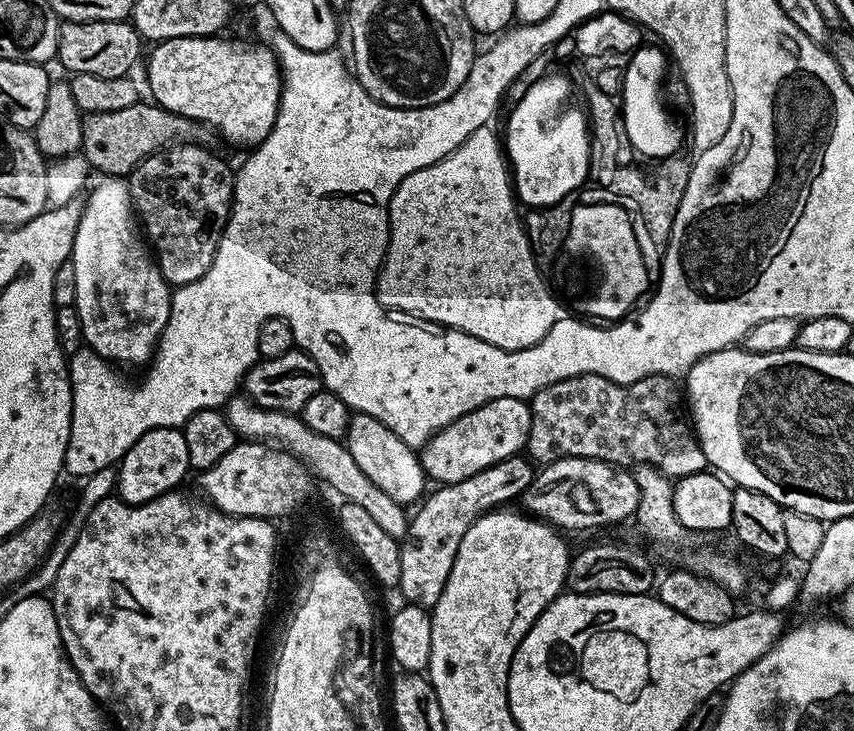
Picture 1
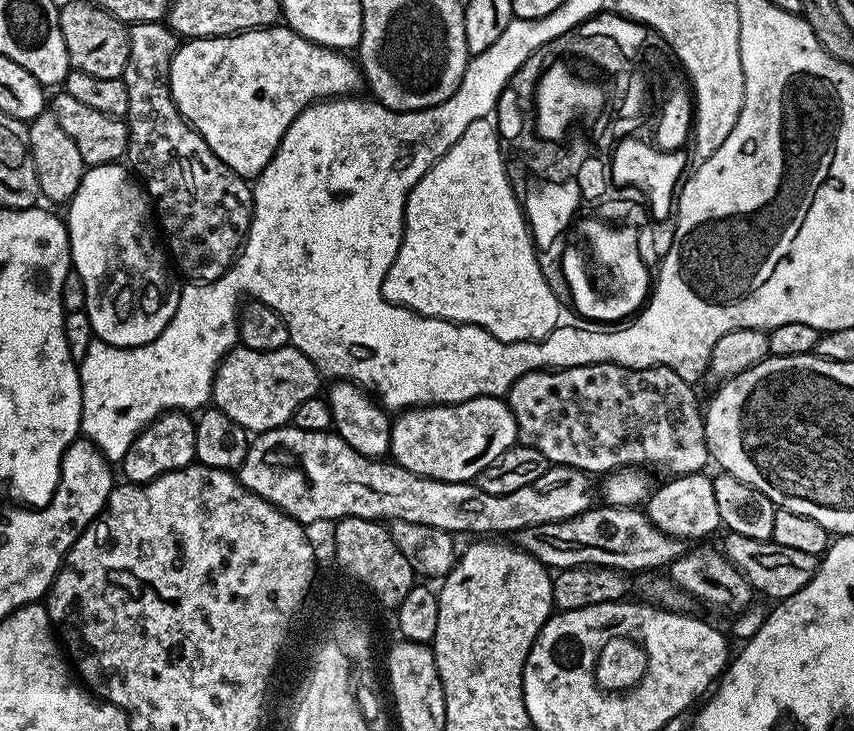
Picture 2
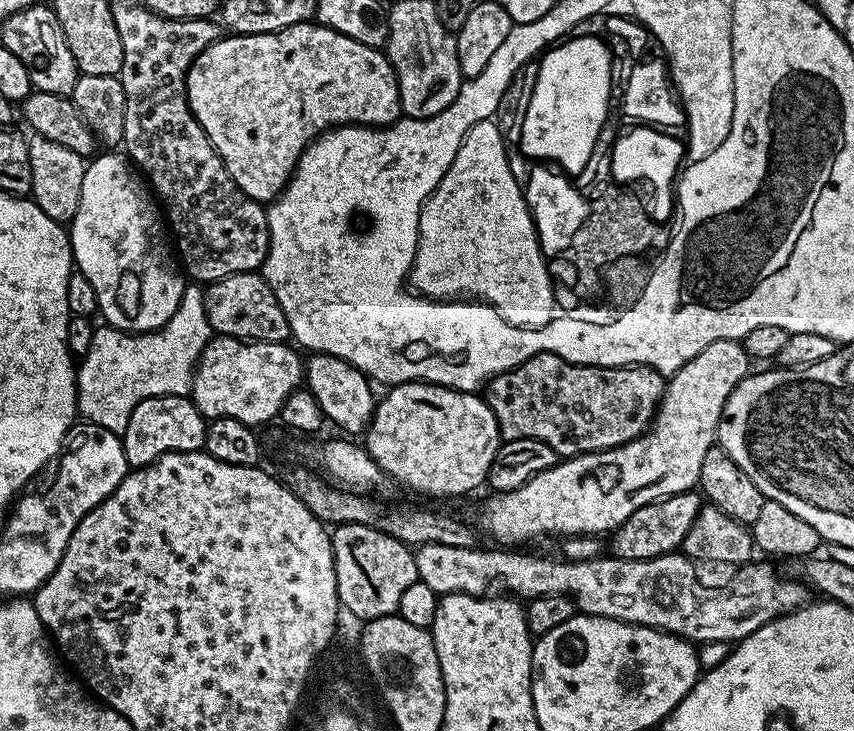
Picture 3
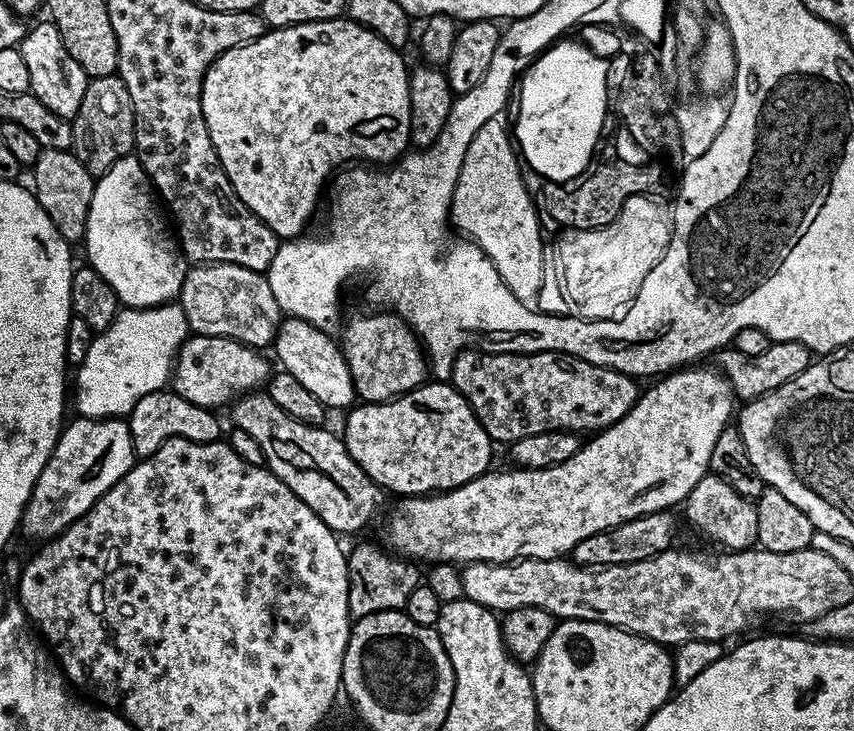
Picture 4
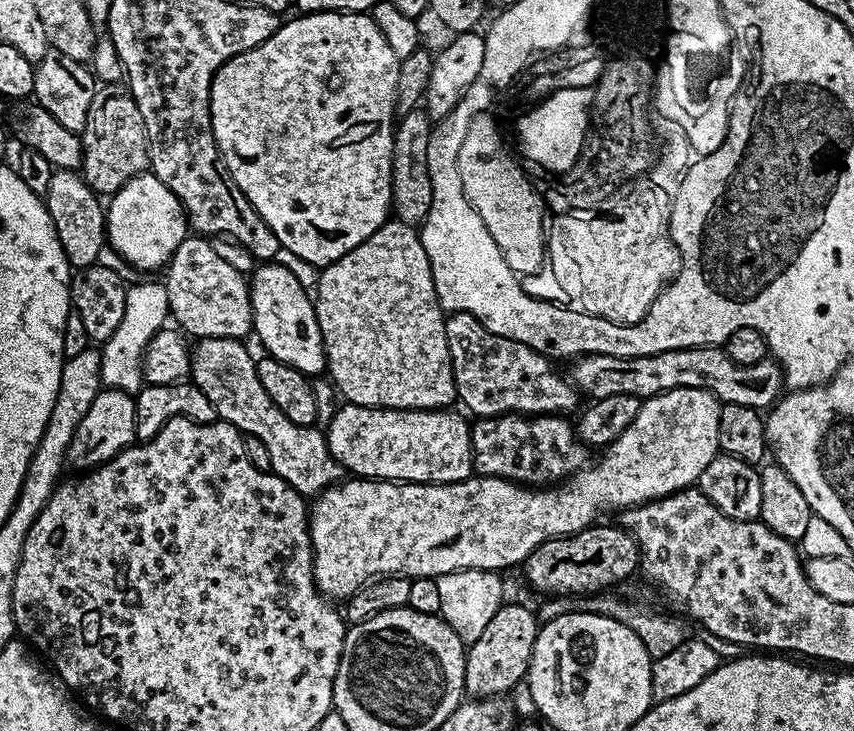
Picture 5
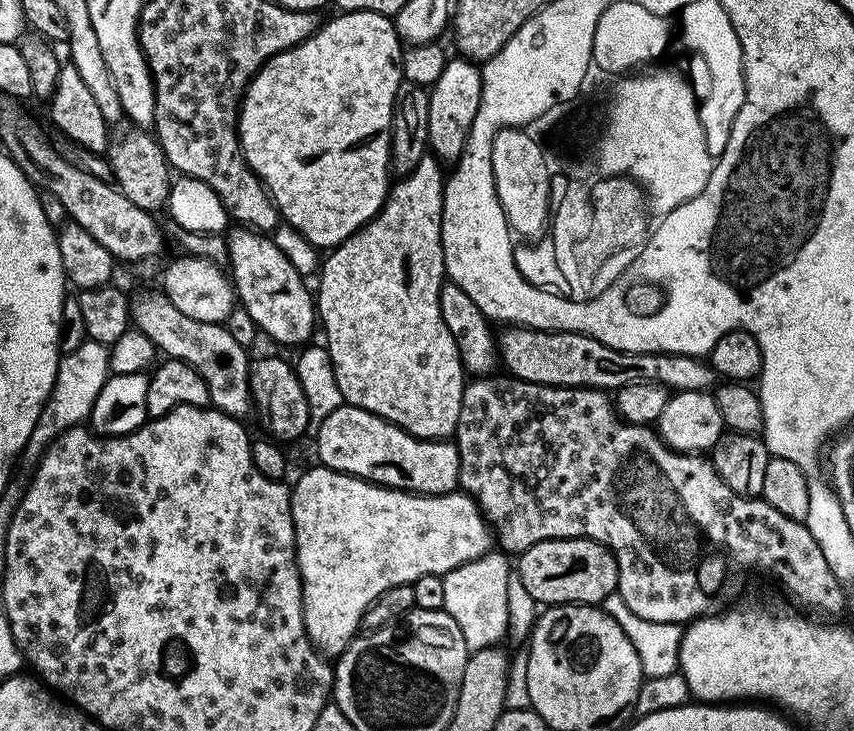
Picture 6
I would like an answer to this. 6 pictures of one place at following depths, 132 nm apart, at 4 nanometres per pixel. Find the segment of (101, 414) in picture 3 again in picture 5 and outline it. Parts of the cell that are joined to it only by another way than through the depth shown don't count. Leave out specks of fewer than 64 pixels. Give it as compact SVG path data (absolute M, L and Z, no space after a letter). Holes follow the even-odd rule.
M148 280L145 284L131 285L127 289L122 322L99 349L100 383L104 388L117 388L133 394L140 391L144 384L144 371L140 368L140 361L144 358L150 338L154 338L154 334L158 334L158 330L165 327L169 316L168 289L163 283L155 284Z

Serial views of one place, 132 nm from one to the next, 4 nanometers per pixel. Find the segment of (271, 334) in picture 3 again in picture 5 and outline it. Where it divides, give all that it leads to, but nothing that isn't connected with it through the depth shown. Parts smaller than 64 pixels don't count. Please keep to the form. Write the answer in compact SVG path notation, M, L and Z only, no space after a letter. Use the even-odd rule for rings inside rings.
M190 234L172 255L166 265L168 310L189 337L244 340L252 332L250 284L212 244L199 234Z

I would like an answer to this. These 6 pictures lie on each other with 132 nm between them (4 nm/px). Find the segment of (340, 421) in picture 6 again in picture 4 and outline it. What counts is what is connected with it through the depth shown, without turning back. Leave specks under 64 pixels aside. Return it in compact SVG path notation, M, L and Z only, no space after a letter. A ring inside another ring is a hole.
M425 382L420 387L410 390L404 396L398 396L394 400L383 400L381 404L369 404L360 402L355 405L347 413L348 416L344 420L344 432L342 431L342 439L346 450L350 454L350 458L354 458L354 462L358 462L358 466L362 466L362 470L366 475L374 481L385 493L397 492L397 497L407 498L410 496L427 496L429 494L439 494L448 492L451 488L462 486L466 482L470 482L474 478L483 476L489 471L492 460L492 448L494 442L486 434L486 430L482 426L482 422L474 414L474 410L466 402L466 398L462 398L462 394L458 394L458 390L453 388L448 382Z

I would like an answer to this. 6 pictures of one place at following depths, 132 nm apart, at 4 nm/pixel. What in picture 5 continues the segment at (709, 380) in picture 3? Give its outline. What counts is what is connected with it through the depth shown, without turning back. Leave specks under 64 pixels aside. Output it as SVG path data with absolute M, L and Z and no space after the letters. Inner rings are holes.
M675 388L657 396L647 397L640 405L638 418L634 418L634 422L630 422L630 426L626 426L626 430L622 430L622 434L614 443L603 449L601 456L604 457L601 460L593 459L591 463L581 468L579 472L573 472L563 482L557 483L555 486L544 486L539 490L513 484L511 480L503 480L497 476L477 476L475 474L469 476L466 480L459 480L457 484L405 484L390 480L378 481L371 478L341 479L339 484L334 484L331 488L326 488L319 493L310 504L308 533L312 539L312 573L316 579L316 588L325 598L333 602L344 602L351 598L359 588L363 588L365 584L386 576L407 576L409 578L430 576L437 578L451 572L465 571L467 568L503 570L502 568L512 568L515 564L516 567L523 565L524 559L539 544L543 544L546 540L554 540L557 536L572 536L575 532L580 532L584 528L593 527L601 519L600 512L606 511L607 508L616 508L615 510L637 508L639 504L647 504L649 500L661 500L664 496L682 491L683 488L693 487L699 481L702 470L706 470L706 466L710 466L710 462L720 452L720 443L718 442L720 405L720 401L714 394L710 394L706 390L690 390L689 388Z

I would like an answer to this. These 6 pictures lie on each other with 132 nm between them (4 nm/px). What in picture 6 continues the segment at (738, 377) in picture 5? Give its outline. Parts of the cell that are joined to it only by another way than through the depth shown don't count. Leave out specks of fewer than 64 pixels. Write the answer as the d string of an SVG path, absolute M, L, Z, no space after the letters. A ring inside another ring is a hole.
M508 326L498 336L498 360L508 370L509 377L531 384L545 384L555 388L598 388L615 390L634 382L653 382L676 392L707 392L718 377L707 359L669 352L623 352L614 350L586 334L577 332L543 332L537 328Z

